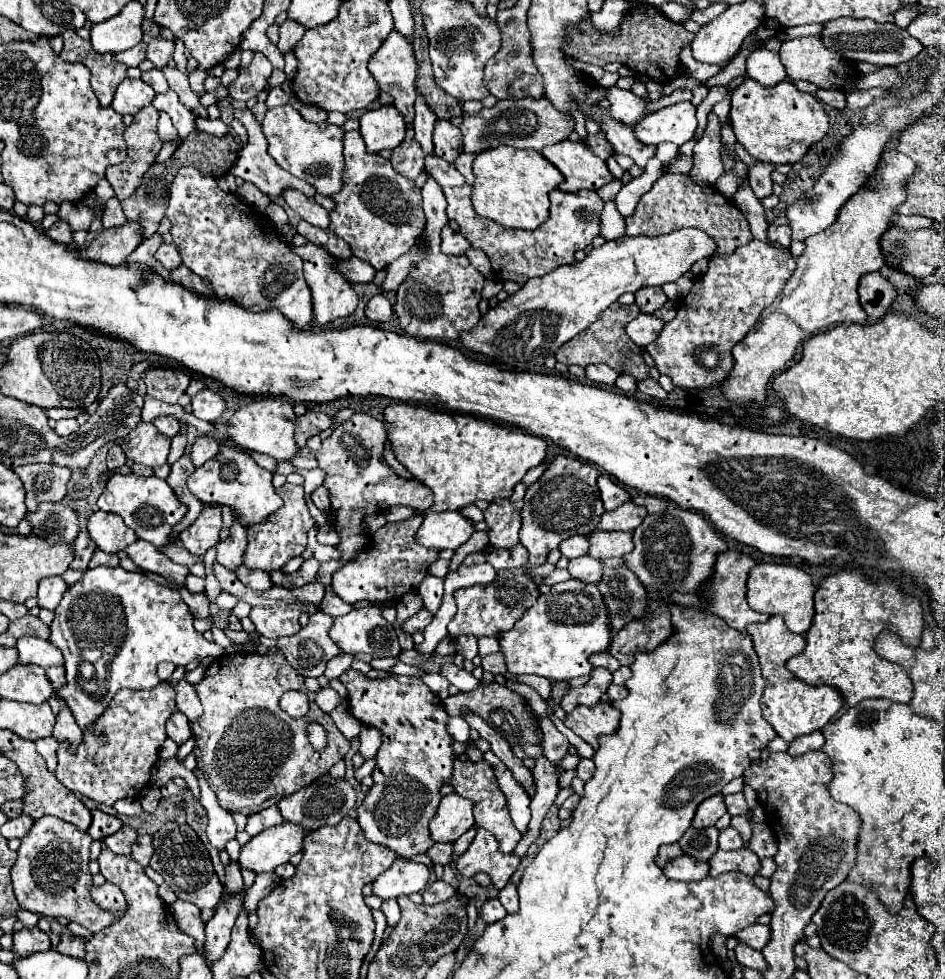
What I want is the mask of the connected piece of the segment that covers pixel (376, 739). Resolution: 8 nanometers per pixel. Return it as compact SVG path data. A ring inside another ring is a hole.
M362 725L362 731L360 731L360 755L364 755L364 759L372 759L378 749L380 749L380 743L382 741L382 733L374 727L368 727L368 725Z

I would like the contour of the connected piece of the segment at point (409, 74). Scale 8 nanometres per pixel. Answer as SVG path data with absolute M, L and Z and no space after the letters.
M392 31L388 35L388 39L382 43L382 47L374 53L374 57L368 63L368 71L372 73L374 81L378 81L378 87L382 91L386 91L388 95L394 97L394 107L402 113L406 123L414 121L414 99L416 99L416 89L414 89L414 81L416 81L416 59L414 59L414 49L412 45L398 33Z

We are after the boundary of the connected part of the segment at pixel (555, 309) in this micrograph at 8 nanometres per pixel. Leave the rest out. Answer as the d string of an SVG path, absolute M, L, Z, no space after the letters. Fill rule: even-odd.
M678 229L658 237L622 237L606 241L602 247L592 249L584 261L562 265L544 277L526 281L520 291L496 307L490 307L488 313L480 317L476 329L460 333L458 341L466 349L482 353L498 365L528 365L530 355L556 353L566 341L594 323L622 293L676 281L690 271L696 261L708 259L714 253L716 241L702 229ZM522 335L542 335L542 347L524 341L526 337Z

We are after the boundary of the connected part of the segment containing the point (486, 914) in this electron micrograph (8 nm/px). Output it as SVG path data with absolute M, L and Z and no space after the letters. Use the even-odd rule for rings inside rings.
M488 899L484 905L482 905L482 911L480 911L480 917L490 925L498 919L502 919L506 915L506 909L502 907L502 903L498 899Z

